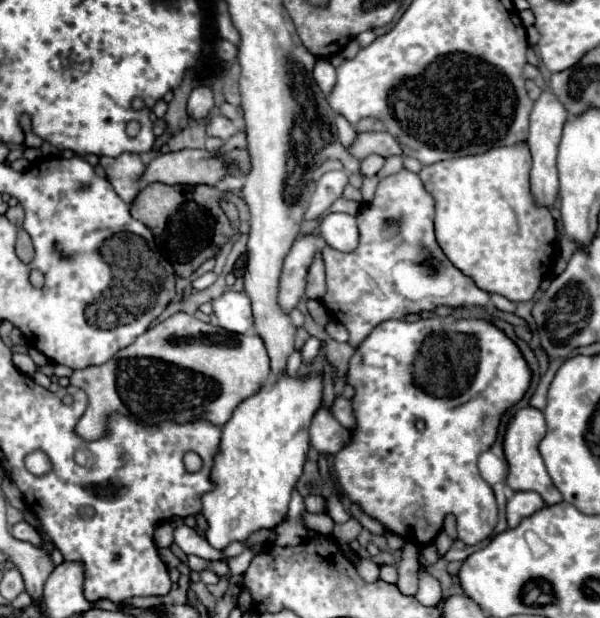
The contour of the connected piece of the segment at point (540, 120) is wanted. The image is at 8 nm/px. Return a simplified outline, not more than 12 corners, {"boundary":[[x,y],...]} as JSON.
{"boundary":[[543,91],[531,111],[531,191],[551,207],[565,107]]}

